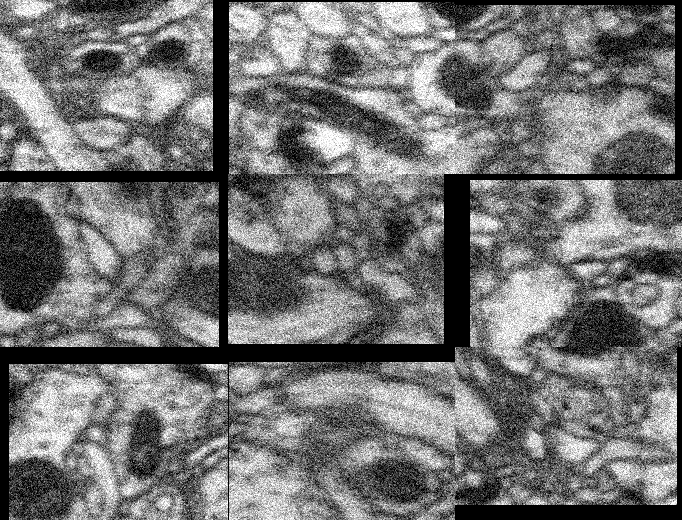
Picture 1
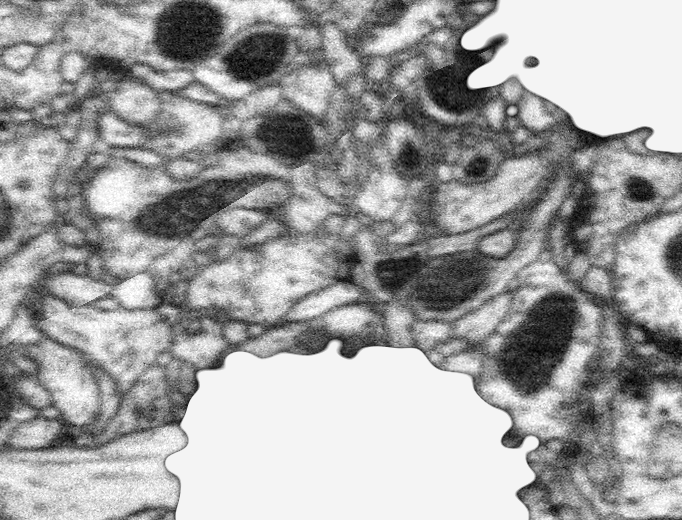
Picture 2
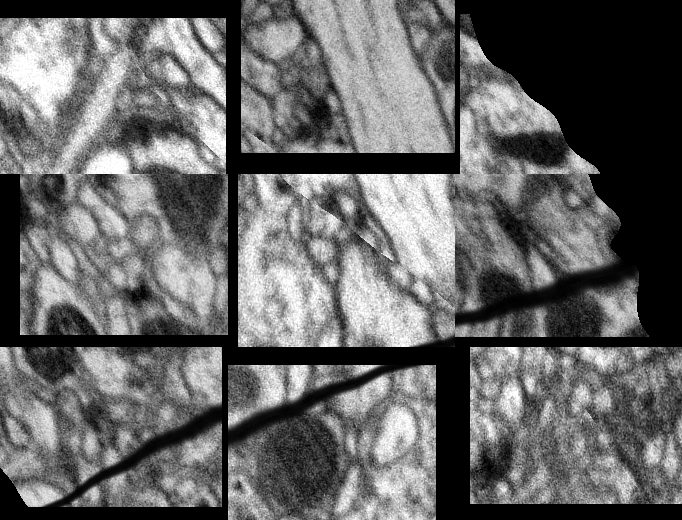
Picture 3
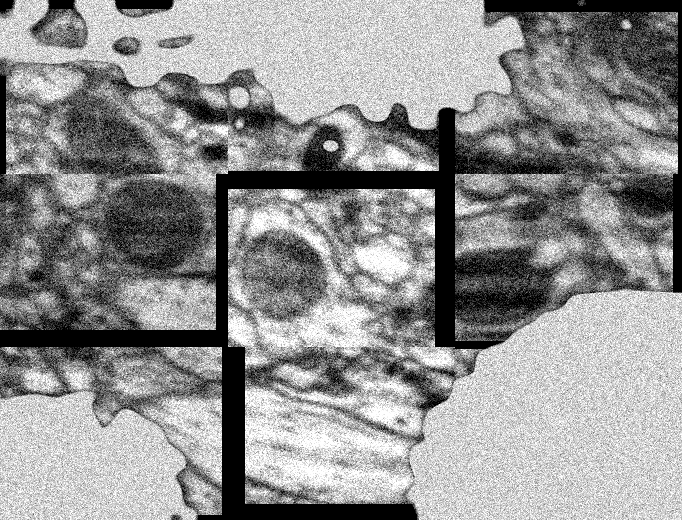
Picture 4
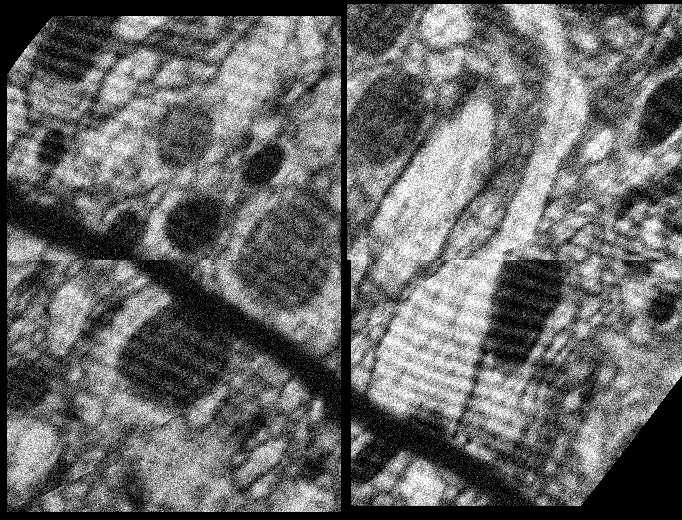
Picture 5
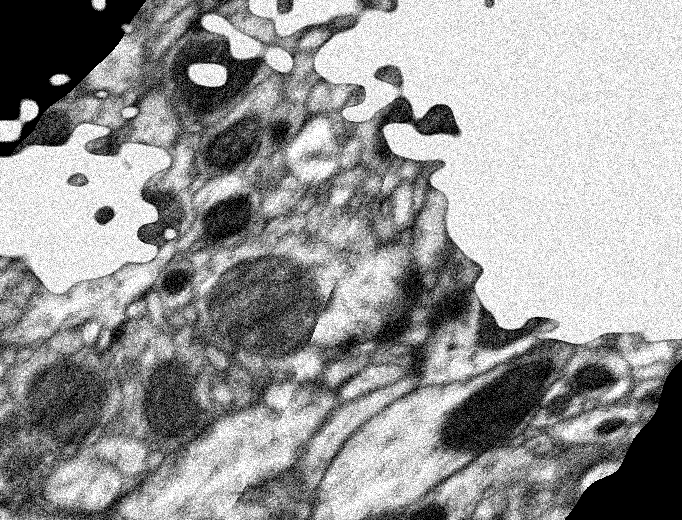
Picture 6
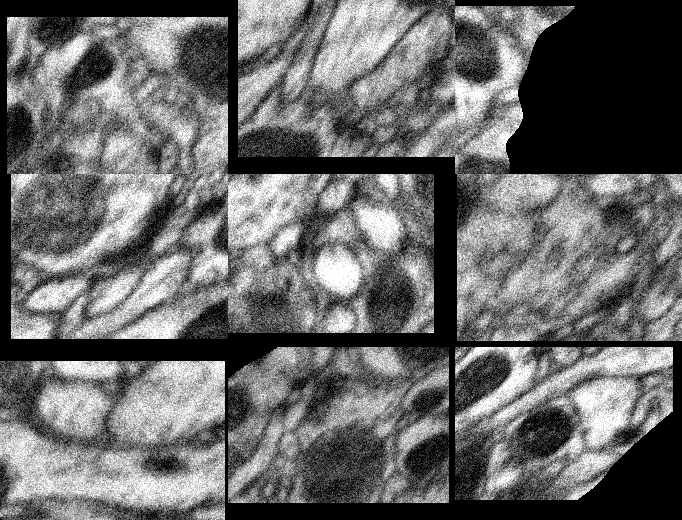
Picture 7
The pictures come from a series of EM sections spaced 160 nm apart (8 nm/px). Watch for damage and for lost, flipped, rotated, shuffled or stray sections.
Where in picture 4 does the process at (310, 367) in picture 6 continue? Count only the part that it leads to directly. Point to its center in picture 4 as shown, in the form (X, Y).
(237, 325)

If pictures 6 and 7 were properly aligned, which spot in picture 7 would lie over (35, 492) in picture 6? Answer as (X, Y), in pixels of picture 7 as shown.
(33, 402)

